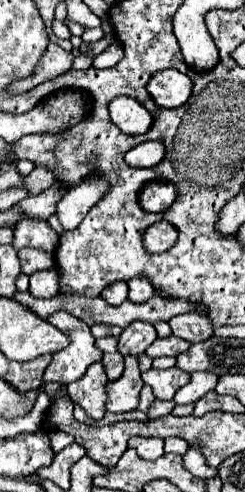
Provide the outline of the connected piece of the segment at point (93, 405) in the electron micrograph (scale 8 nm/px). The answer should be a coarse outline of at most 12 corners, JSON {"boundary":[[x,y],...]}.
{"boundary":[[92,363],[82,379],[66,387],[88,417],[106,413],[106,373]]}

